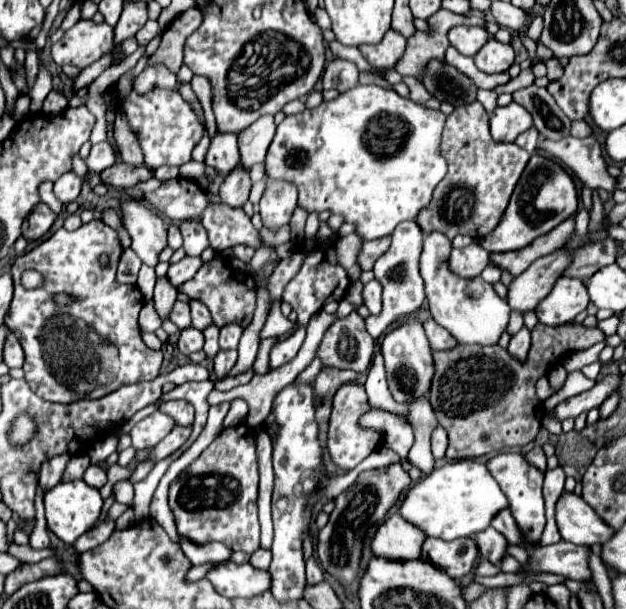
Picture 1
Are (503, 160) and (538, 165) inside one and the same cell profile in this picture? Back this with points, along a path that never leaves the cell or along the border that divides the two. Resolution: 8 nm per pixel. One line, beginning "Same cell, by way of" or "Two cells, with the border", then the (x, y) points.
Two cells, with the border (484, 238), (499, 225), (509, 205), (513, 190), (532, 155)

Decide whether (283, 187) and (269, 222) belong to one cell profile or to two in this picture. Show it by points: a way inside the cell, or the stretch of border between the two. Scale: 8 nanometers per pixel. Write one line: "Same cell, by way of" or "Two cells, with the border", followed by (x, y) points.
Same cell, by way of (281, 207)

